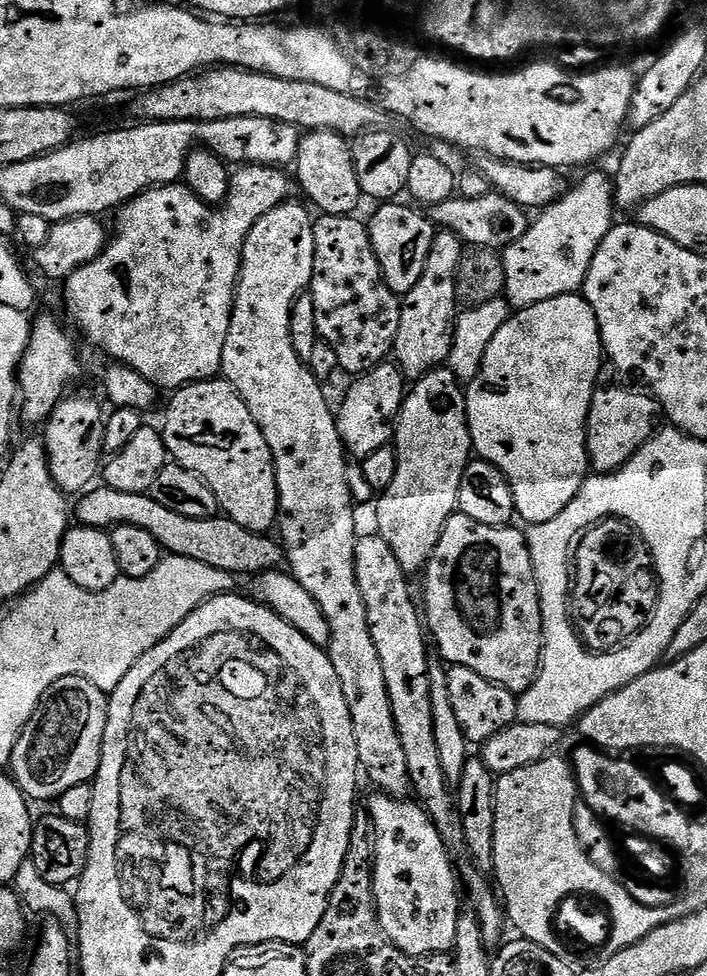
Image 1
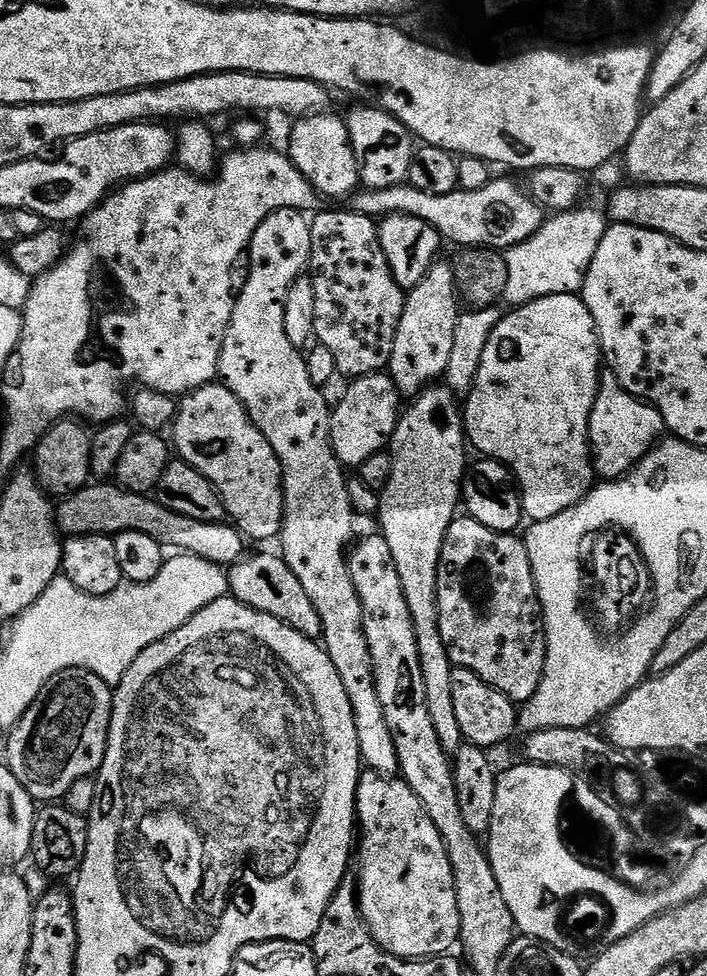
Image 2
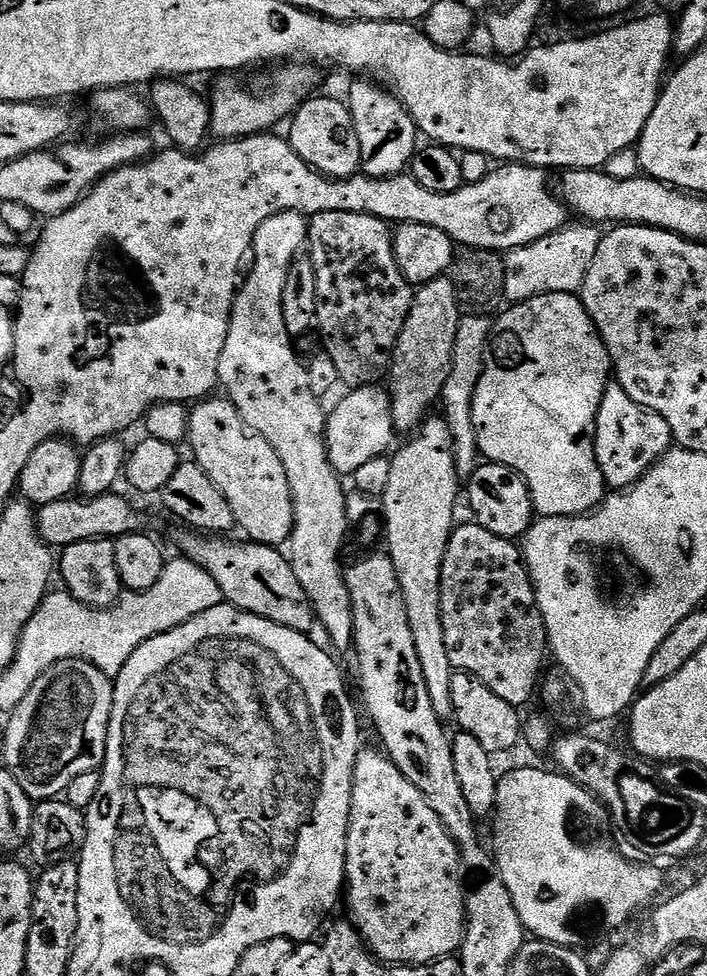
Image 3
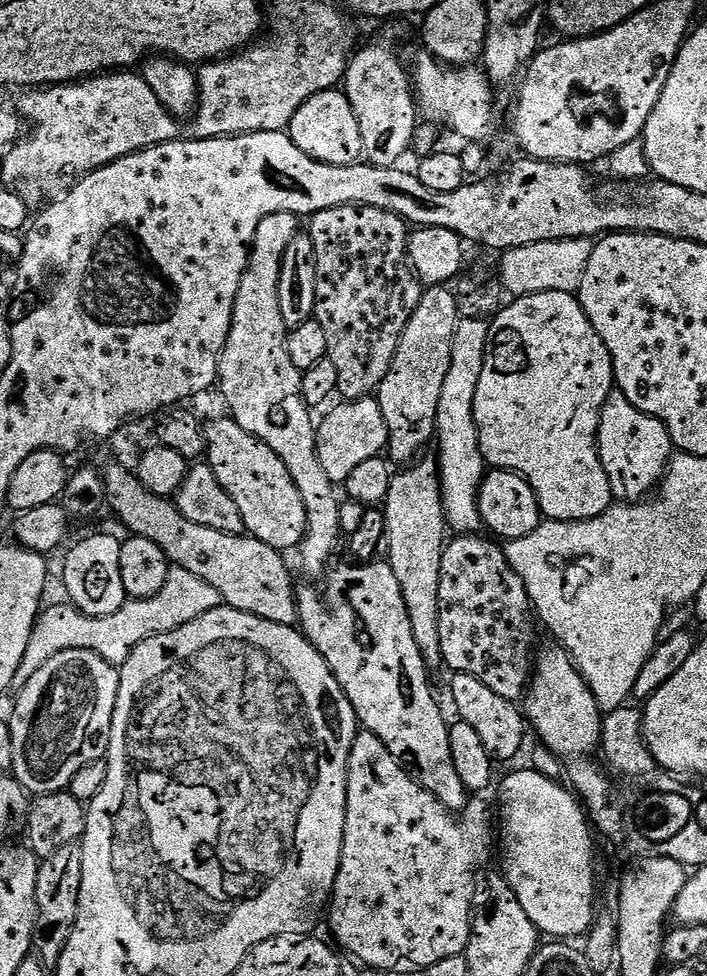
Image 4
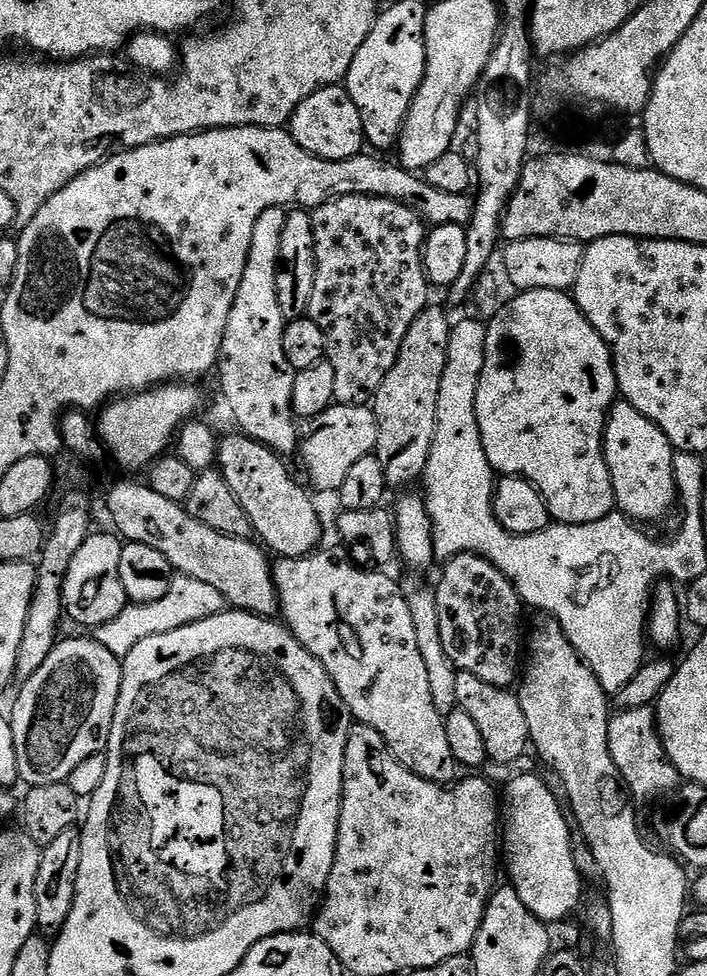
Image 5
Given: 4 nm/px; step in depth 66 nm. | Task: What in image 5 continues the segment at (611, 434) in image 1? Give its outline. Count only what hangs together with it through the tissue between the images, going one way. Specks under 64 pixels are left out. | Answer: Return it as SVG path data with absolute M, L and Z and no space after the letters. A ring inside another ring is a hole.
M627 402L612 405L612 410L608 413L608 423L604 425L604 457L610 470L610 482L614 486L616 508L629 520L649 526L648 524L666 519L671 514L672 507L677 507L676 452L664 431L650 418L646 418L642 410Z

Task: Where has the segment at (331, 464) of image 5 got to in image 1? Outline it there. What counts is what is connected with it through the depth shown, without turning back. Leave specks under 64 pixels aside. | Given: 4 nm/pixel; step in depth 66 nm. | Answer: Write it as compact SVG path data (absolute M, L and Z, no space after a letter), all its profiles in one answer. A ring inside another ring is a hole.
M385 362L363 376L355 377L351 383L340 408L338 404L336 425L347 455L363 458L374 454L374 450L382 450L393 443L396 415L400 413L406 395L406 381L404 373L395 363Z

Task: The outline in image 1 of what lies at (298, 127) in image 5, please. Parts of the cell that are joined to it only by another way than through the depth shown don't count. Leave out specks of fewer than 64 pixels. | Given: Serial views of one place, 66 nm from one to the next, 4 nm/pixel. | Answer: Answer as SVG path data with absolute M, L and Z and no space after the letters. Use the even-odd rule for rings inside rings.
M309 131L301 135L294 161L295 168L295 183L312 199L311 207L317 213L325 216L351 216L357 211L355 208L362 201L362 193L358 186L358 174L354 170L352 149L345 137L336 132Z

